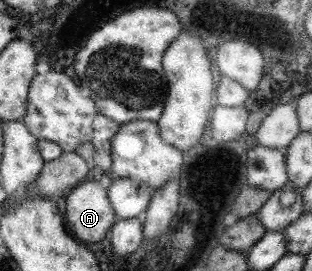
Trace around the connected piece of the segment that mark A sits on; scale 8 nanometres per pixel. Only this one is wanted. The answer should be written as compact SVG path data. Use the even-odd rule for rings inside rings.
M88 177L65 194L65 207L65 227L69 233L83 245L84 241L88 241L88 243L100 241L102 237L105 237L105 235L109 233L113 225L112 218L115 214L108 201L107 191L104 191L96 181Z

